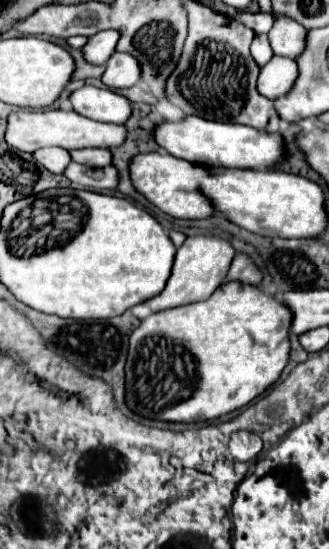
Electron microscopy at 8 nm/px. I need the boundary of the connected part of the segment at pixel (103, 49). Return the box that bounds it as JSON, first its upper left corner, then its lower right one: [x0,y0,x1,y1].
[82,30,120,64]

